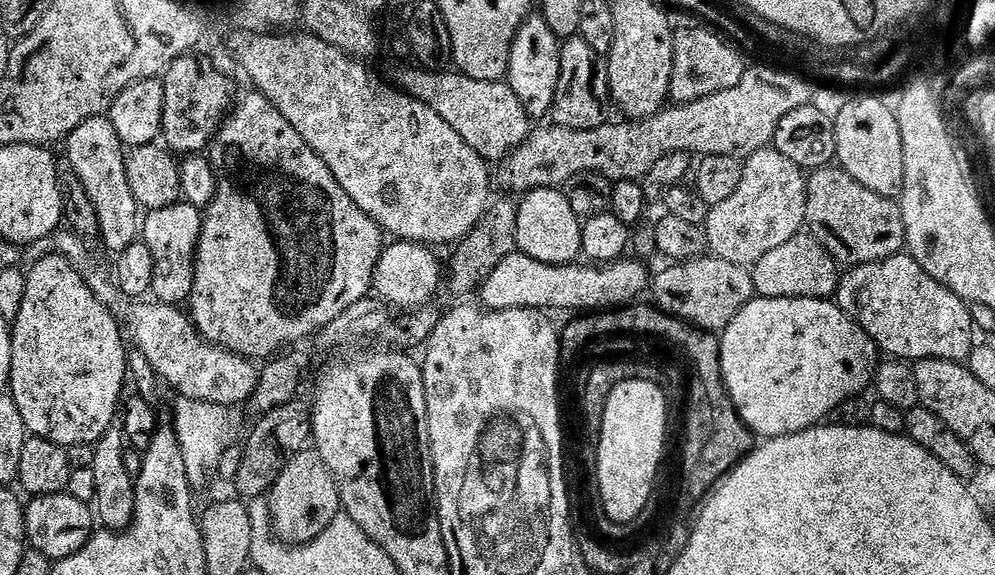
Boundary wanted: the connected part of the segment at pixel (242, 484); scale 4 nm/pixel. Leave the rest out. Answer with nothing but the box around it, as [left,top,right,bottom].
[234,398,312,498]

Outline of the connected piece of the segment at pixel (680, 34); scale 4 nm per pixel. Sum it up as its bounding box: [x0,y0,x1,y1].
[669,26,746,104]

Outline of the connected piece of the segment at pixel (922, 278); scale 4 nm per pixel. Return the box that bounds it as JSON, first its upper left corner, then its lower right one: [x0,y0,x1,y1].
[835,254,973,362]

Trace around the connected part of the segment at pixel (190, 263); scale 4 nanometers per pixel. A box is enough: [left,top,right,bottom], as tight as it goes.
[142,202,202,306]

